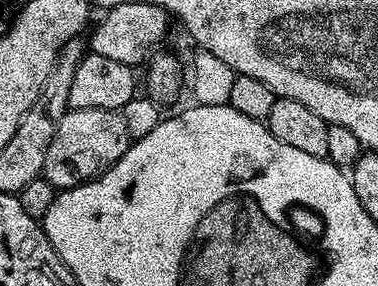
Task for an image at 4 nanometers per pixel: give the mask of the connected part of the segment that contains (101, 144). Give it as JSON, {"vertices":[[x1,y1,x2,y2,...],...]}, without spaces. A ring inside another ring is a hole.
{"vertices":[[101,108,68,109,57,124,57,132,45,152,42,177,47,178,49,184,59,190,80,186,82,182,98,178,104,170,111,167,126,152,132,141,120,111]]}

